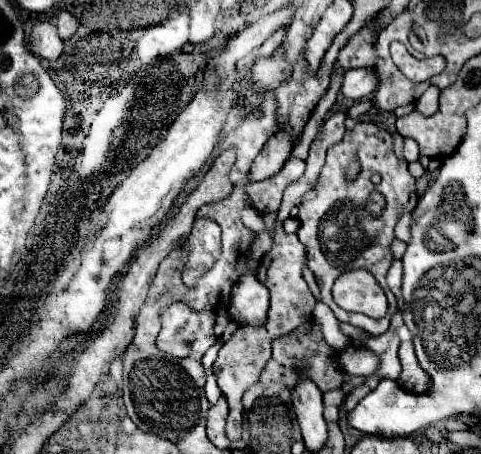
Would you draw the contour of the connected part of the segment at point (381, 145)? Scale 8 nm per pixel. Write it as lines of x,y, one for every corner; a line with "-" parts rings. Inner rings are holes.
357,123
353,129
345,131
343,139
337,145
331,145
327,149
327,161
321,169
315,189
317,189
317,197
299,205
297,219
299,219
301,227
297,229
297,237
307,247
309,269
315,273
315,277
319,277
323,281
323,287
321,287
323,299
321,301
331,307
331,311
335,313
335,317
339,321
361,327
371,335
383,335
389,329
391,315
397,311
395,295
391,293
391,289
387,287
387,281
385,281
385,275
393,263
393,255
391,255
391,241
395,239
393,227
397,225
399,217
403,215
409,199
415,197
415,179
407,171
407,163
399,161
395,157
393,139
387,131
379,129
373,123
-
353,159
357,159
361,163
361,169
359,169
359,175
353,181
349,181
349,179
345,179
345,173
-
373,171
385,173
385,177
381,177
379,185
371,183
-
373,191
379,191
387,201
387,207
381,213
381,217
371,217
365,211
365,203
-
351,269
371,271
375,275
375,279
379,281
379,285
383,287
383,291
389,299
389,305
391,305
389,313
383,319
371,319
363,313
349,313
349,311
343,311
339,305
335,305
331,287
343,271
351,271

